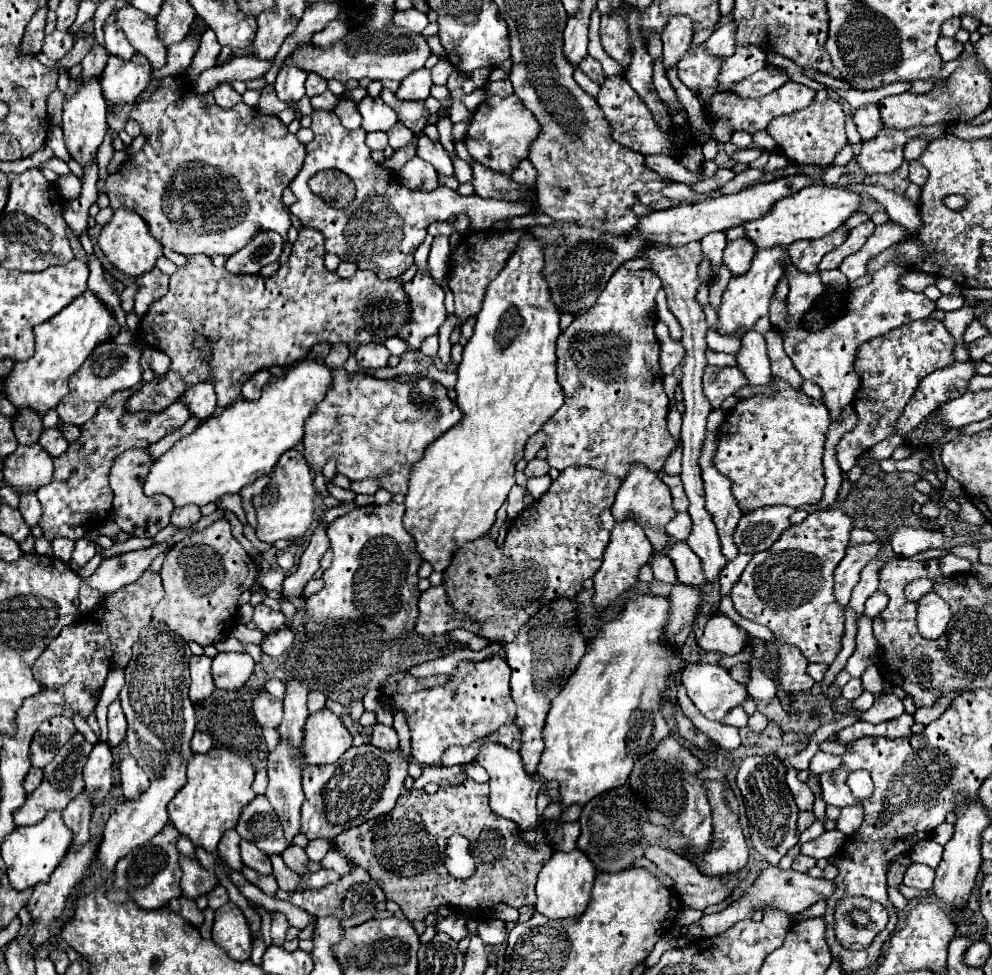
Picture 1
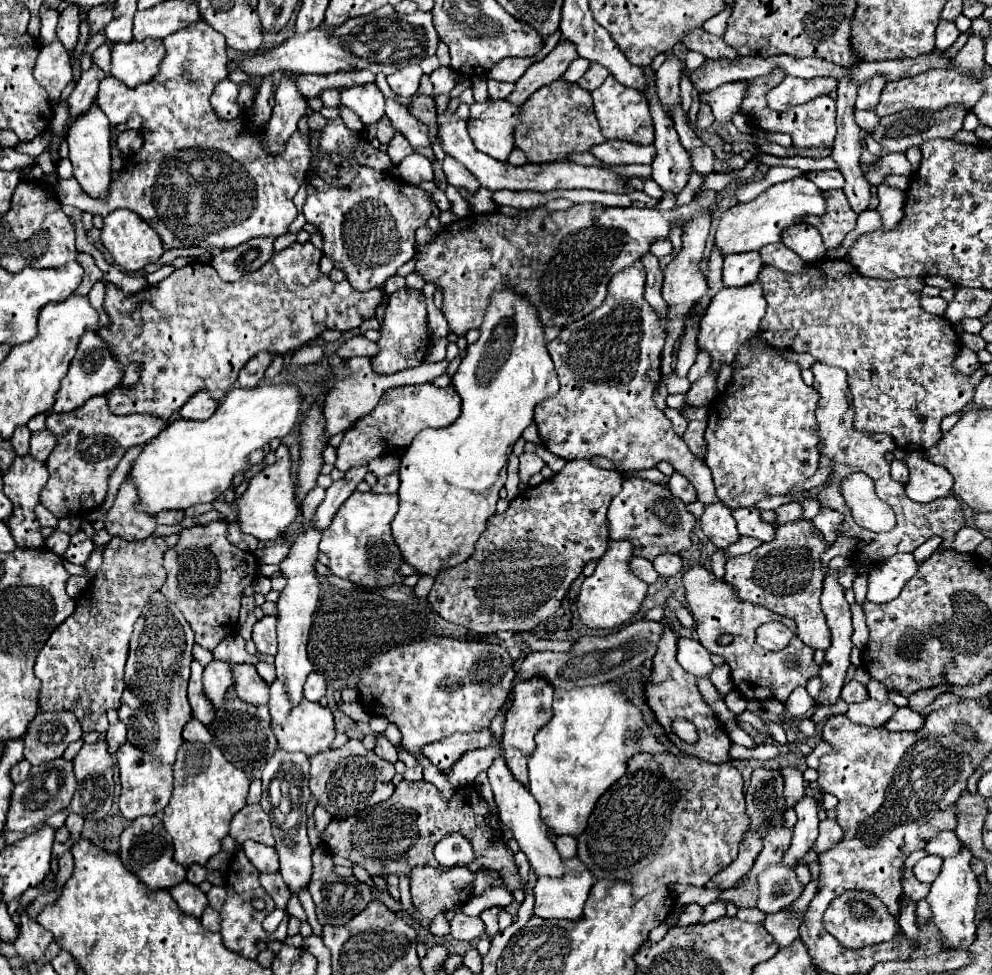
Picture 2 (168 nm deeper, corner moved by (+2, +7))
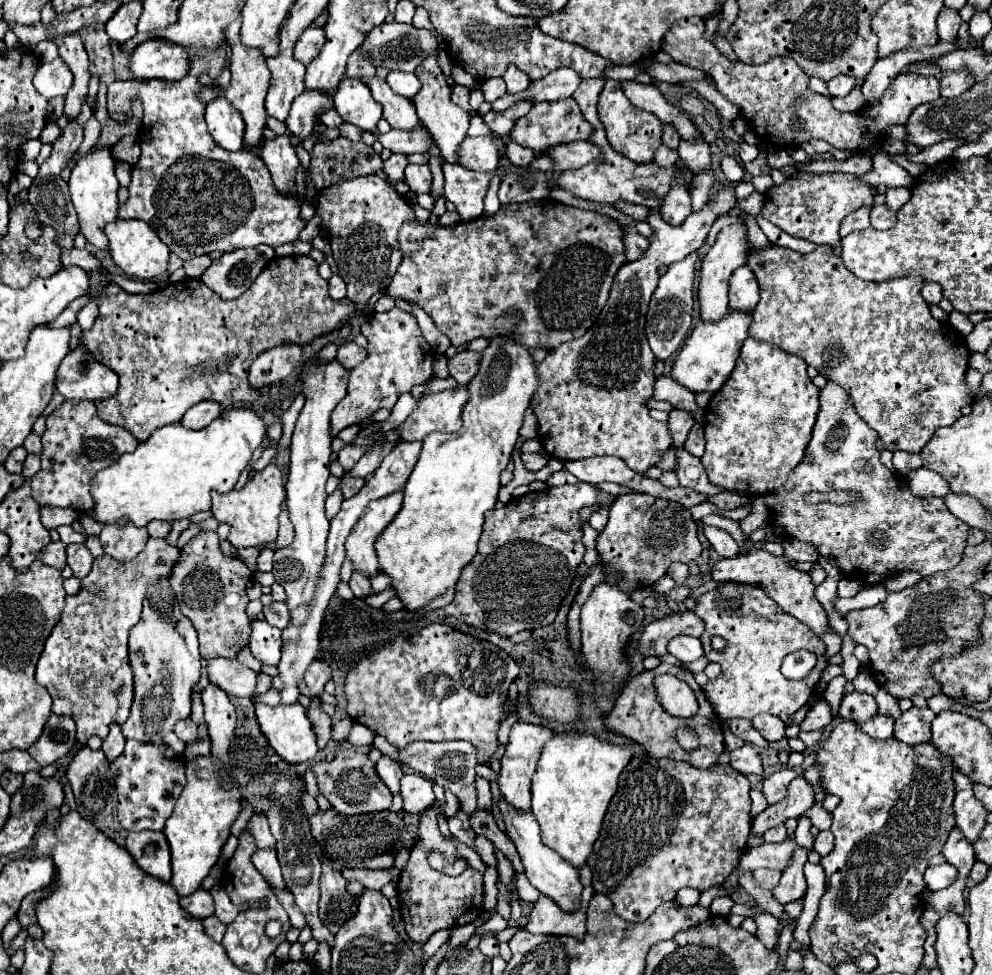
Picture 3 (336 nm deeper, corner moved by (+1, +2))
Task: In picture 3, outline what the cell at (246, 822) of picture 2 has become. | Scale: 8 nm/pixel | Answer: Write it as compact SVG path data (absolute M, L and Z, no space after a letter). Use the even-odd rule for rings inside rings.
M255 813L249 819L247 829L253 835L253 839L255 839L255 843L257 843L259 849L271 849L271 847L275 847L275 839L273 839L273 835L269 831L269 823L267 823L267 817L263 813Z

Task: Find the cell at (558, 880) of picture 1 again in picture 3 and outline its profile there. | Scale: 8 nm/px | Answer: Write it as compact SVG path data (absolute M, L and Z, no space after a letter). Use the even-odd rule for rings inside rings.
M585 887L583 895L581 895L581 905L573 913L563 911L553 899L541 895L535 901L535 907L531 911L531 917L529 917L529 923L525 925L525 929L531 933L573 935L577 939L583 939L585 937L585 909L593 895L595 895L593 887Z

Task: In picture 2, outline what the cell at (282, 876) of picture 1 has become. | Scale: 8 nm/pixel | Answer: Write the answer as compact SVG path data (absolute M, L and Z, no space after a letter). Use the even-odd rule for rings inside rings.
M292 893L290 894L290 900L288 902L288 914L290 916L296 916L300 922L306 922L306 912L304 912L300 900Z

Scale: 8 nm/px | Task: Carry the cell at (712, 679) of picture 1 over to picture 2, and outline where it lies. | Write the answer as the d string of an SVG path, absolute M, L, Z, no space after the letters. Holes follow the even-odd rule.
M678 638L678 664L696 676L706 676L714 668L708 650L692 638Z

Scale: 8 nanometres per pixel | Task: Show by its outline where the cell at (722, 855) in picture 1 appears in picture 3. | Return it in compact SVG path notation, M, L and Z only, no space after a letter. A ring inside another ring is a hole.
M633 759L619 777L619 789L609 803L601 833L593 845L593 853L587 859L587 865L593 871L593 889L597 893L611 895L619 917L631 923L641 923L663 901L675 899L681 887L705 891L721 885L747 851L749 831L751 799L749 781L743 773L729 765L715 765L703 771L673 759Z

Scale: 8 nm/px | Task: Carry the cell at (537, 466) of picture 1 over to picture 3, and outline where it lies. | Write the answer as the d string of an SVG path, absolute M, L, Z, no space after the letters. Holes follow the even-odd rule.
M523 453L521 461L523 461L523 465L525 465L527 471L539 471L539 469L543 469L547 465L547 459L543 459L539 453L533 453L533 455Z

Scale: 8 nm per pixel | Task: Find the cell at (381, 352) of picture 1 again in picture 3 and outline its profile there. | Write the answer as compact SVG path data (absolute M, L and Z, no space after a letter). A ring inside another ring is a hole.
M353 341L341 343L337 349L337 361L345 367L345 369L353 369L355 365L359 365L363 359L367 357L367 351L363 347L359 347Z

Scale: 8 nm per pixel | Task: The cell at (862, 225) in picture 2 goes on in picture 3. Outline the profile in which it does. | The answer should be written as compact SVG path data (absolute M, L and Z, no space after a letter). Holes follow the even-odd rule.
M877 205L871 209L871 227L879 229L879 231L885 231L889 227L893 227L897 223L897 217L895 213L887 211L885 205Z

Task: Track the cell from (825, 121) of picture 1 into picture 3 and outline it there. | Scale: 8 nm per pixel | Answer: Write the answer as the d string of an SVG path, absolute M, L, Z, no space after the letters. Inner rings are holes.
M689 17L683 21L677 21L675 25L671 25L667 39L663 43L663 49L677 61L689 67L697 67L709 75L713 75L715 83L717 83L717 91L731 101L735 107L741 109L743 117L751 123L755 135L761 141L771 141L777 147L785 147L785 145L797 145L797 143L805 143L809 139L823 139L829 145L837 147L837 149L851 149L851 151L861 151L865 149L869 143L879 143L881 135L885 133L887 125L903 125L903 121L907 121L907 117L911 115L911 111L923 103L935 101L939 97L939 93L943 97L959 97L963 95L967 89L973 87L975 81L971 81L971 77L963 77L963 73L951 73L951 77L941 77L941 81L937 77L925 77L925 75L915 75L915 73L903 73L899 75L887 89L887 93L883 95L883 99L879 101L879 105L872 105L862 108L862 113L839 113L837 109L833 109L831 99L825 95L817 95L811 93L807 89L807 77L803 73L803 69L799 69L799 65L791 59L791 57L773 57L771 61L763 63L763 65L747 65L743 61L729 61L723 53L717 51L717 47L705 39L705 23L699 17ZM941 83L941 89L939 89ZM799 119L799 129L793 129L793 121Z

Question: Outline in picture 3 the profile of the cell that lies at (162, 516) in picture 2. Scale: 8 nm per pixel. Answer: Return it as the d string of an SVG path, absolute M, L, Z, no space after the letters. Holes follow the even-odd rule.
M151 521L147 525L147 531L151 537L167 537L169 531L171 531L171 523L167 521Z

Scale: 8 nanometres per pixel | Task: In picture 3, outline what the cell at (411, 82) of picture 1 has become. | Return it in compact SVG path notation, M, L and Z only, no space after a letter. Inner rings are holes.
M403 71L389 73L387 83L395 93L399 93L399 95L403 95L407 99L413 99L421 89L421 83L419 83L415 73L403 73Z

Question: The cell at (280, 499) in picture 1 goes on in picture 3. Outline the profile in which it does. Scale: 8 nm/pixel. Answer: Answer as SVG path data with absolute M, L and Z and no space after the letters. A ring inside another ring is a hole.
M271 463L261 473L257 473L241 491L229 491L225 495L215 497L213 501L213 517L217 521L225 521L231 525L229 541L233 547L265 547L267 543L277 539L279 529L279 513L285 503L285 479L281 469Z

